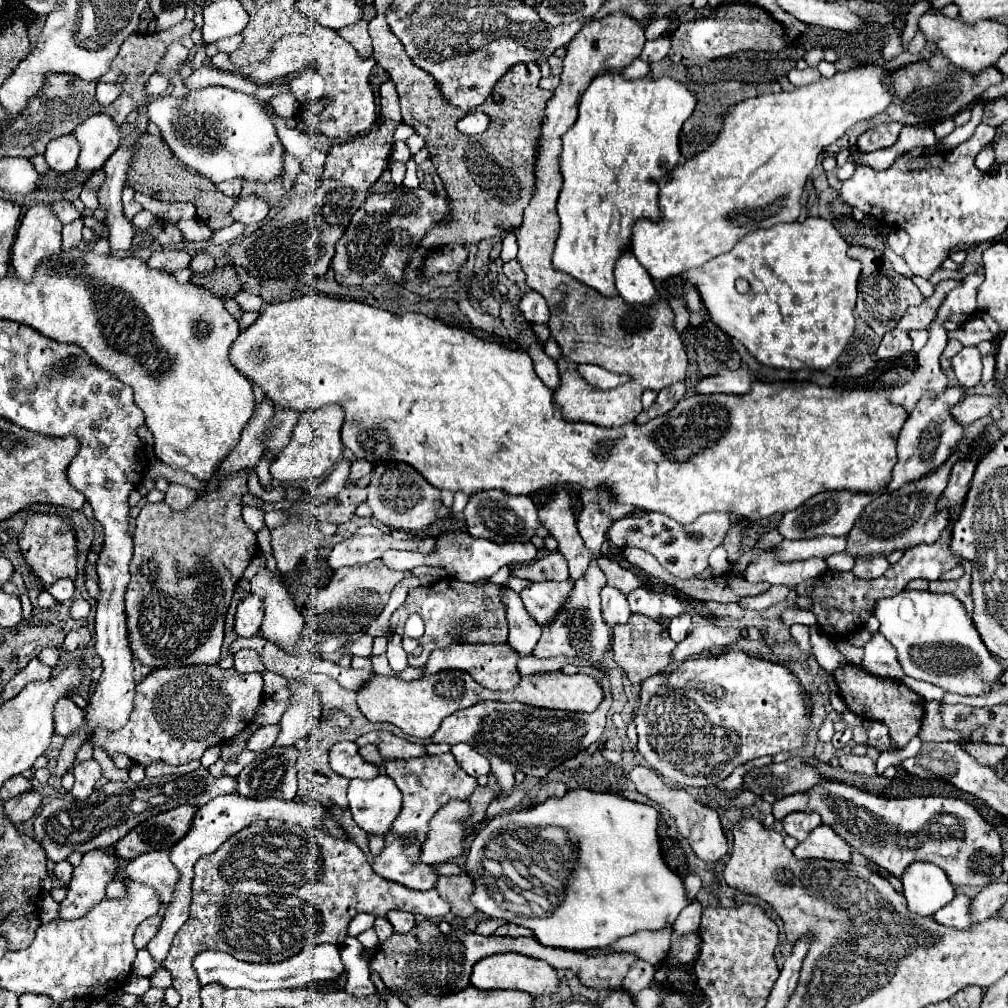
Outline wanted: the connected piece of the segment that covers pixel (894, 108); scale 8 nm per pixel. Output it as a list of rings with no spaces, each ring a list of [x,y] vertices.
[[[933,54],[931,58],[923,62],[915,62],[903,68],[897,68],[893,72],[893,104],[885,110],[885,122],[903,122],[905,126],[937,126],[941,120],[955,116],[965,106],[975,102],[979,94],[989,88],[991,84],[1001,84],[1003,74],[995,68],[983,68],[977,76],[971,72],[965,72],[963,68],[957,68],[945,56]]]

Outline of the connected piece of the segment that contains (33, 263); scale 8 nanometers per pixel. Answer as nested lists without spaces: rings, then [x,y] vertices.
[[[37,204],[27,210],[11,248],[11,264],[19,278],[33,280],[37,264],[61,252],[61,228],[49,204]]]

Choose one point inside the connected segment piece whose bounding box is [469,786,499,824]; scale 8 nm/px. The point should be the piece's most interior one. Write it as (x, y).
(482, 797)

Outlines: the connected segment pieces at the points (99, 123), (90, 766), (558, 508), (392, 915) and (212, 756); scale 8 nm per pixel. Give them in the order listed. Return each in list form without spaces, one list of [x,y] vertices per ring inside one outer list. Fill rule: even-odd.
[[[93,114],[81,122],[73,136],[81,144],[77,168],[93,172],[105,164],[105,160],[119,148],[119,128],[107,114]]]
[[[87,760],[73,768],[73,776],[75,776],[75,786],[73,786],[71,794],[75,796],[75,800],[85,800],[85,798],[89,798],[95,782],[103,774],[101,774],[101,766],[97,760]]]
[[[567,492],[555,494],[547,506],[539,510],[543,526],[559,542],[559,552],[569,564],[569,578],[575,582],[585,576],[589,564],[593,562],[593,552],[589,552],[577,532],[575,516],[571,510],[571,496]]]
[[[389,910],[387,920],[393,924],[395,932],[399,932],[399,934],[405,934],[415,926],[415,916],[409,912],[403,912],[403,910]]]
[[[221,746],[207,748],[207,750],[205,750],[205,754],[201,756],[201,764],[203,764],[205,768],[209,768],[211,764],[215,764],[215,762],[219,760],[219,756],[221,756]]]

